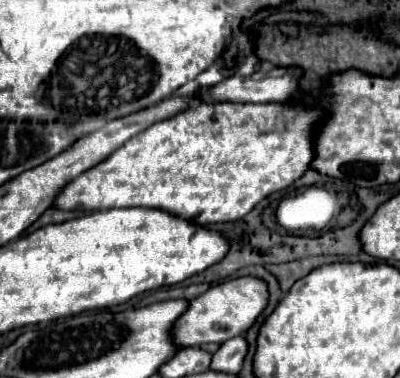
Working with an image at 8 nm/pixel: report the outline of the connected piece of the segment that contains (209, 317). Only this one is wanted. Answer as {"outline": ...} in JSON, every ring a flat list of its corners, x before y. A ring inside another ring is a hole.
{"outline":[[243,276,243,278,235,278,229,282,211,286,205,294,201,294,199,298,193,298,187,312,177,320,175,332,173,332,175,342,187,348,187,346,199,346,207,342,223,344,229,338,241,336,255,324,259,314,265,310,267,300,269,300,267,284,255,276]]}

